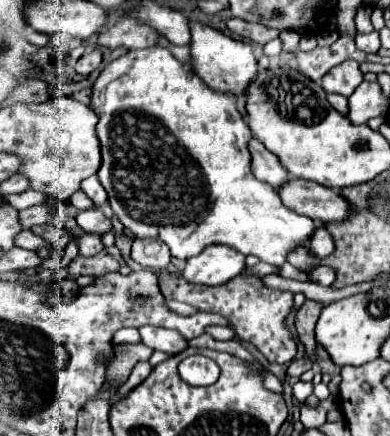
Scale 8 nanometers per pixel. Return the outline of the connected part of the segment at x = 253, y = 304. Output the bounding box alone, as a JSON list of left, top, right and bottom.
[157,268,297,364]

